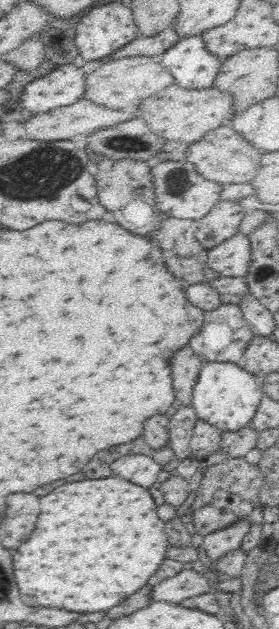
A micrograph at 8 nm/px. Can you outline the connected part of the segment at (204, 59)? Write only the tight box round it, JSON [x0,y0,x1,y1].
[162,37,220,89]

